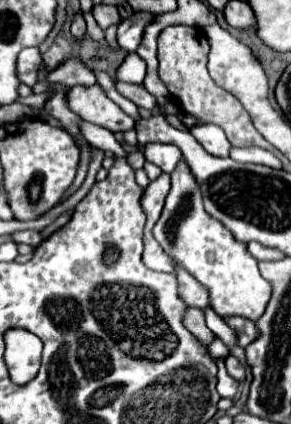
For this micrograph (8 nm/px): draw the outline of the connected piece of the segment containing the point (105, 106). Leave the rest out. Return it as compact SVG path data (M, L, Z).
M99 84L73 86L69 92L69 108L83 120L103 126L107 130L127 130L135 122L115 102L111 102Z

